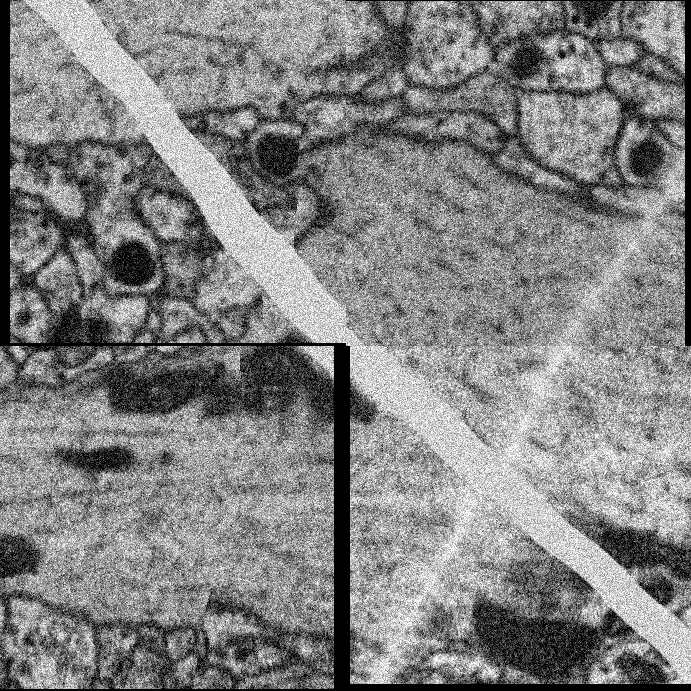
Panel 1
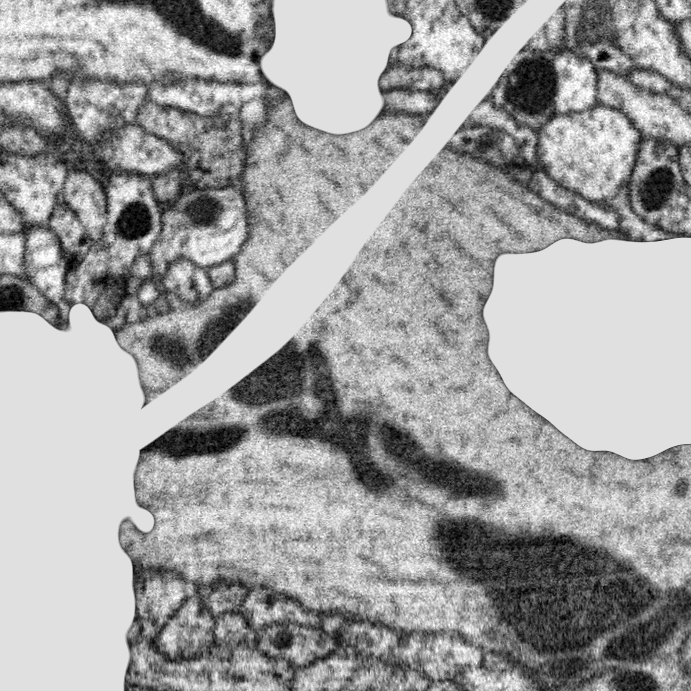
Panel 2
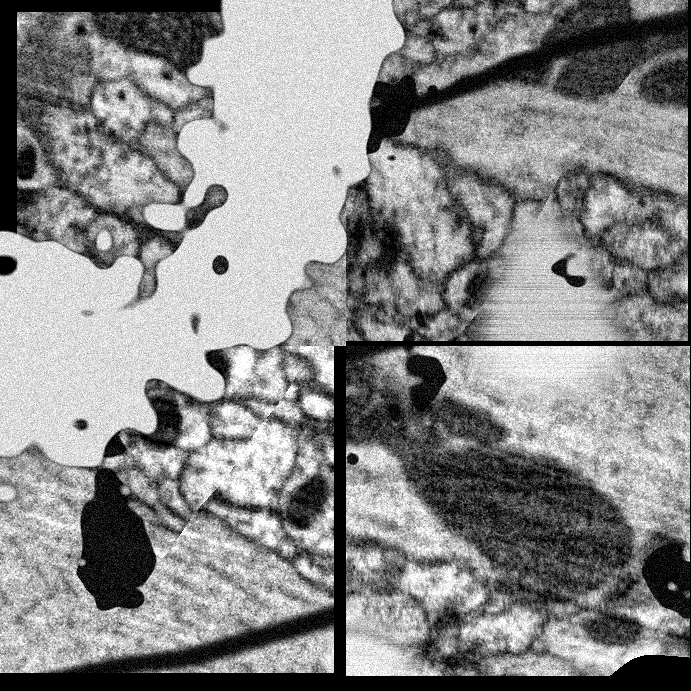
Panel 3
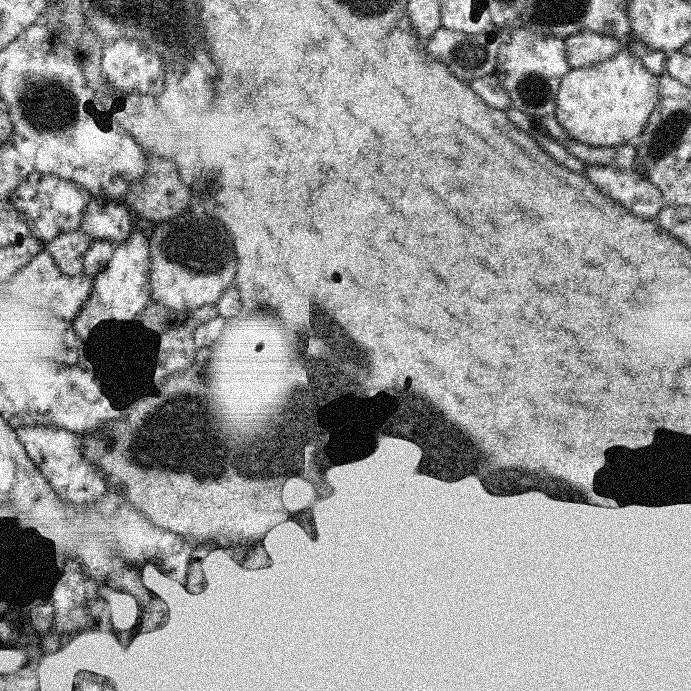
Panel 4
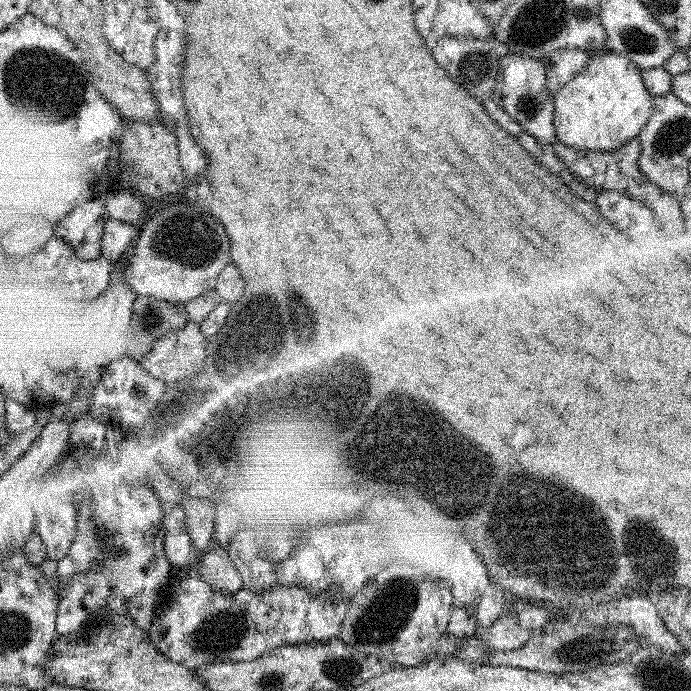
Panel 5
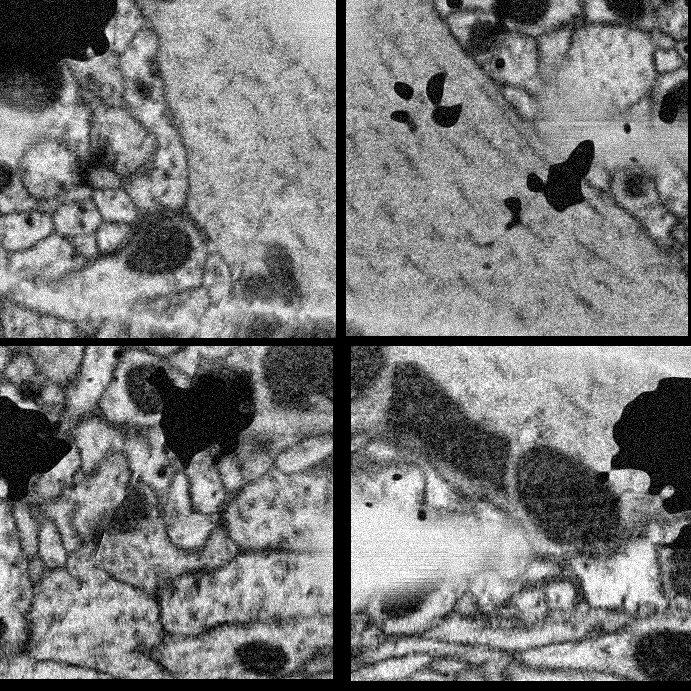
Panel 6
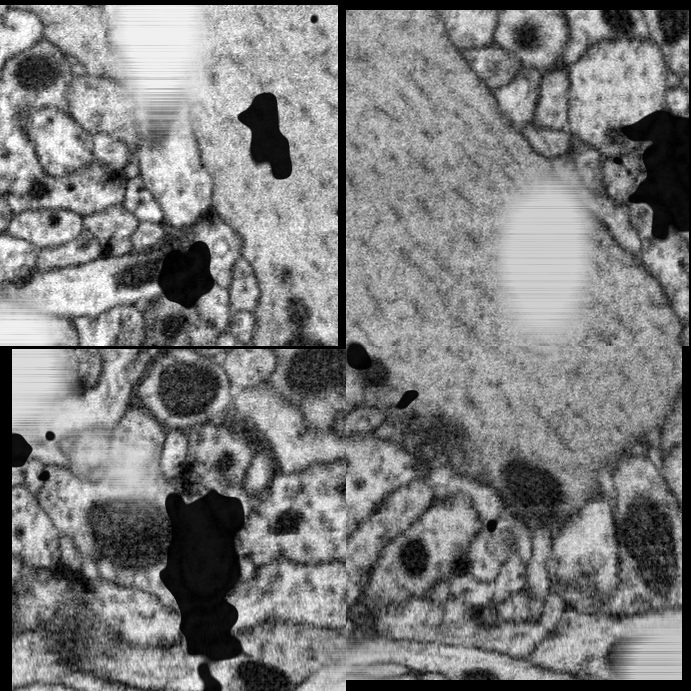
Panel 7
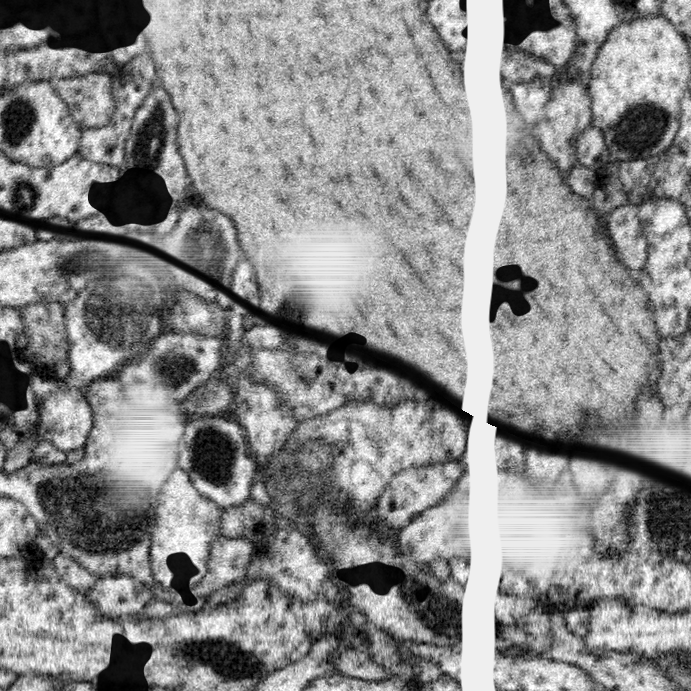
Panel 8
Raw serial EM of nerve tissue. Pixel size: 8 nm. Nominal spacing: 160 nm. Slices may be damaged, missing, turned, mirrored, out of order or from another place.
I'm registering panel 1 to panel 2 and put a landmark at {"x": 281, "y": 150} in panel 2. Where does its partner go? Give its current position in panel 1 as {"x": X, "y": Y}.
{"x": 312, "y": 142}

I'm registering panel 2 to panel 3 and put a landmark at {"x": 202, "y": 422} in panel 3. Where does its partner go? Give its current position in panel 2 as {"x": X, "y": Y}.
{"x": 573, "y": 81}

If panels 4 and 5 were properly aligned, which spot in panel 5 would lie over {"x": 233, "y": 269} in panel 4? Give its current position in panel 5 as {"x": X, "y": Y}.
{"x": 231, "y": 256}

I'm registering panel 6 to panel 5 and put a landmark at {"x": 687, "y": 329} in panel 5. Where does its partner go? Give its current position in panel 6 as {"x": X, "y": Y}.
{"x": 673, "y": 308}

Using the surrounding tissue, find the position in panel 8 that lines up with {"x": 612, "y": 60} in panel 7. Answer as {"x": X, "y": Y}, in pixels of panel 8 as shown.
{"x": 634, "y": 57}

